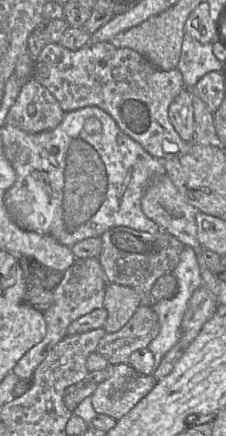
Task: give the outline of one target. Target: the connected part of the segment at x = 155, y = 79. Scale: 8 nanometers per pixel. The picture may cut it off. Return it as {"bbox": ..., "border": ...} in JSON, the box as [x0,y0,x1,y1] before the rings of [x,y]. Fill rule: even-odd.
{"bbox":[33,42,189,159],"border":[[[110,42],[88,43],[76,51],[68,50],[59,43],[48,43],[35,58],[33,78],[56,98],[64,113],[87,106],[99,107],[115,120],[125,134],[157,159],[172,159],[188,151],[189,143],[179,136],[168,116],[170,104],[184,88],[182,73],[177,68],[160,70],[138,52],[115,47]]]}

